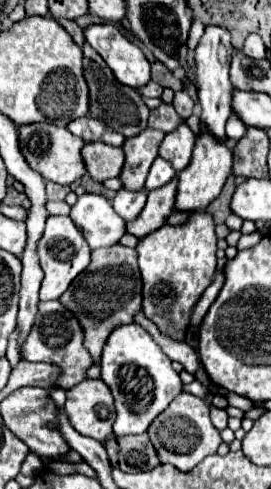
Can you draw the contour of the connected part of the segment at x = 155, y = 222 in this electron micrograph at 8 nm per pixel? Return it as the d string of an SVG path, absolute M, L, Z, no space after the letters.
M171 179L171 183L167 183L155 191L149 191L145 209L141 211L141 215L135 223L127 225L127 231L141 239L141 237L149 235L151 231L159 229L161 225L165 225L165 219L175 209L175 195L177 195L177 179Z

